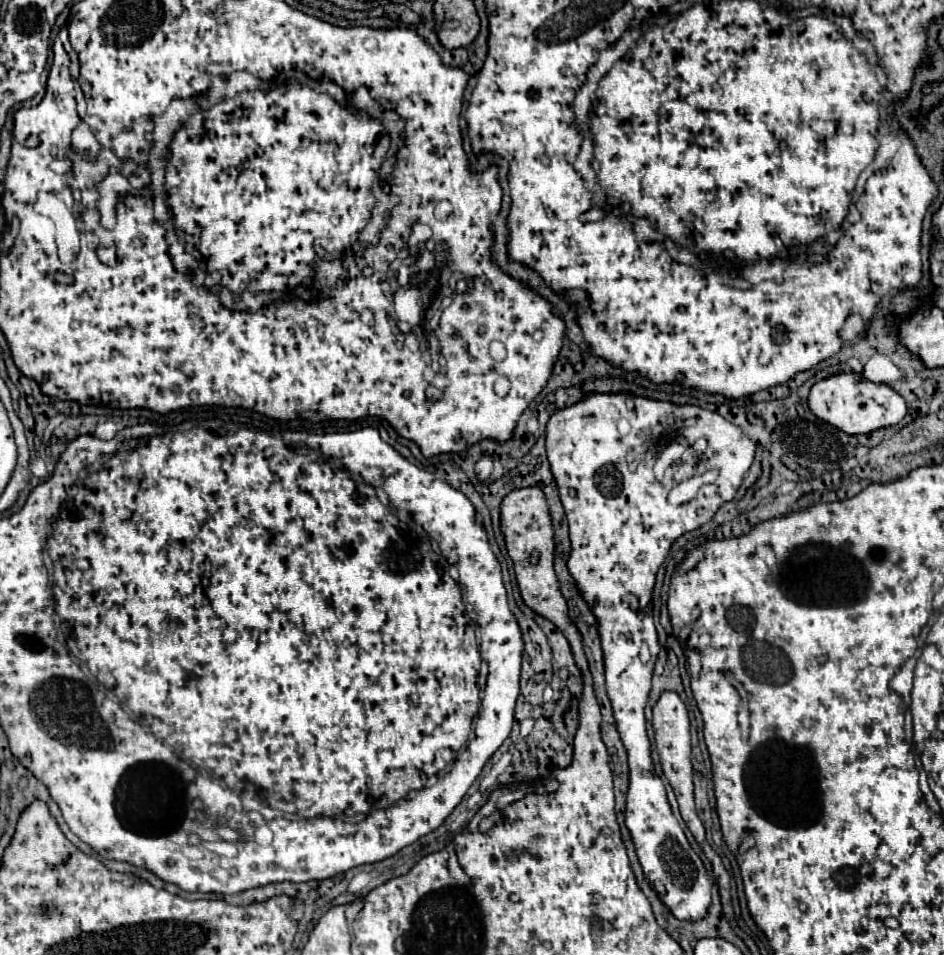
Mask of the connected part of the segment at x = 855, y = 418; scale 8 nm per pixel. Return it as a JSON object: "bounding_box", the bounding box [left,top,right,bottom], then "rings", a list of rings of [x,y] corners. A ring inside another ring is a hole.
{"bounding_box":[809,374,907,434],"rings":[[[837,374],[813,384],[809,408],[815,416],[847,434],[869,434],[879,428],[893,426],[907,414],[907,402],[887,384],[873,384],[859,374]]]}

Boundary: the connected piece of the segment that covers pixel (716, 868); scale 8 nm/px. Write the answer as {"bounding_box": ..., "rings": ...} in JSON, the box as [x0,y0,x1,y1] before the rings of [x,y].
{"bounding_box":[653,692,729,890],"rings":[[[663,692],[659,702],[653,706],[653,728],[655,728],[657,752],[661,756],[661,768],[663,768],[663,774],[669,780],[669,784],[671,784],[671,788],[673,788],[677,800],[679,800],[681,816],[683,816],[687,828],[693,832],[696,842],[699,842],[699,846],[701,846],[708,860],[711,860],[713,872],[717,874],[719,890],[729,890],[729,874],[723,868],[724,865],[719,855],[707,842],[703,822],[699,820],[699,816],[695,812],[695,802],[693,802],[693,766],[691,766],[690,719],[683,700],[675,692]]]}

